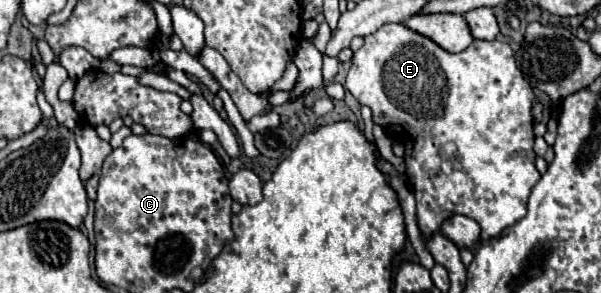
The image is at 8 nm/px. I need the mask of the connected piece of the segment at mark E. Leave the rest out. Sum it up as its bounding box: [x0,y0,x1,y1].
[345,24,541,242]

